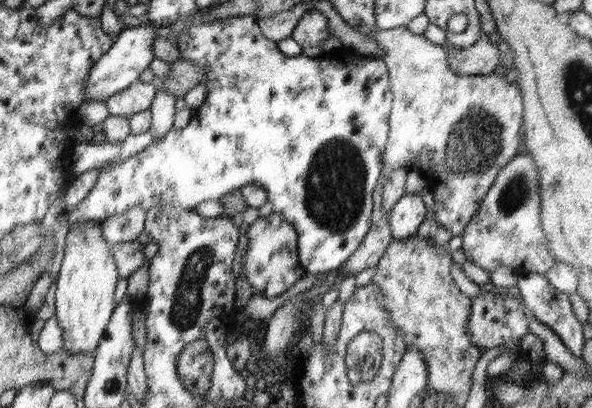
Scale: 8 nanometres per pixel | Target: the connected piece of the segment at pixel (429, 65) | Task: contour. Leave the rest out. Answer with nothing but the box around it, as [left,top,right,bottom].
[377,27,523,236]

